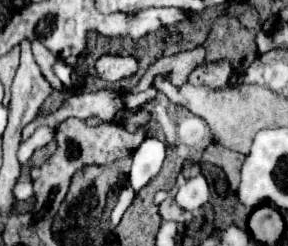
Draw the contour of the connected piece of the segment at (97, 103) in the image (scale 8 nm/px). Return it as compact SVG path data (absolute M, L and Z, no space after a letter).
M98 90L98 92L90 92L90 94L72 94L66 98L66 102L62 104L62 108L58 108L56 112L48 114L48 116L38 116L32 124L28 124L22 132L22 140L28 140L36 128L40 126L50 126L50 128L58 128L66 118L88 118L90 116L98 116L102 122L112 122L116 112L126 110L128 106L124 104L124 98L118 92L110 92L110 90Z

